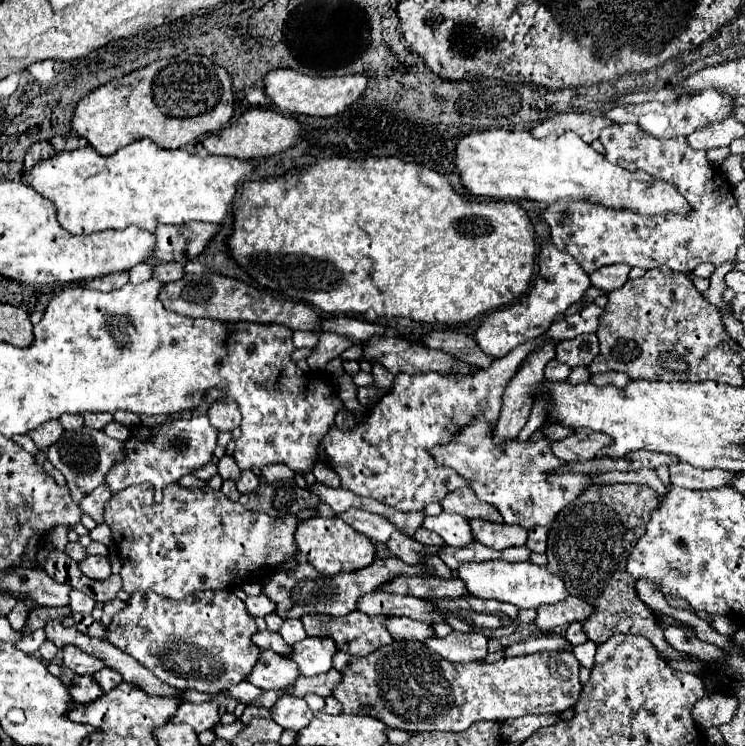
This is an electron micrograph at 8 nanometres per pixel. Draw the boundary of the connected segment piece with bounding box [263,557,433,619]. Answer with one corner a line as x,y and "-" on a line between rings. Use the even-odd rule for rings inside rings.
385,557
375,559
369,567
353,571
353,573
339,573
339,575
323,575
309,563
299,563
293,571
277,571
269,577
269,581
263,585
263,593
271,597
277,603
277,615
283,619
289,617
301,617
301,615
333,615
341,617
357,609
357,601
363,595
375,593
381,589
381,585
387,585
397,575
409,575
409,577
431,577
433,573
425,573
425,569
417,569
417,565
405,565
399,557

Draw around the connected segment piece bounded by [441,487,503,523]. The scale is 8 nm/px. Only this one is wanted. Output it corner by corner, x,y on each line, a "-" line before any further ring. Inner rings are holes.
461,487
461,489
455,489
453,493
449,493
443,501
443,511
447,513
459,513
459,515
465,515
469,519
475,519
475,517
481,517
481,519
487,519
487,521
503,521
501,513
497,513
497,509
485,501
479,501
473,491
469,487

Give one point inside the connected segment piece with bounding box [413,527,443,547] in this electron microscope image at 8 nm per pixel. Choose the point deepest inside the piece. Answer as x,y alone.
423,536

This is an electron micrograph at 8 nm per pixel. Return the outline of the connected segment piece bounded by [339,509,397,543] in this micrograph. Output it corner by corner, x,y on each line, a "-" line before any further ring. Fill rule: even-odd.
349,509
349,511
341,513
339,517
345,523
349,523
355,531
359,531
359,533
363,533
369,539
375,539
379,543
387,543
389,537
397,531
397,527
391,521
387,521
385,517
363,511
363,509

